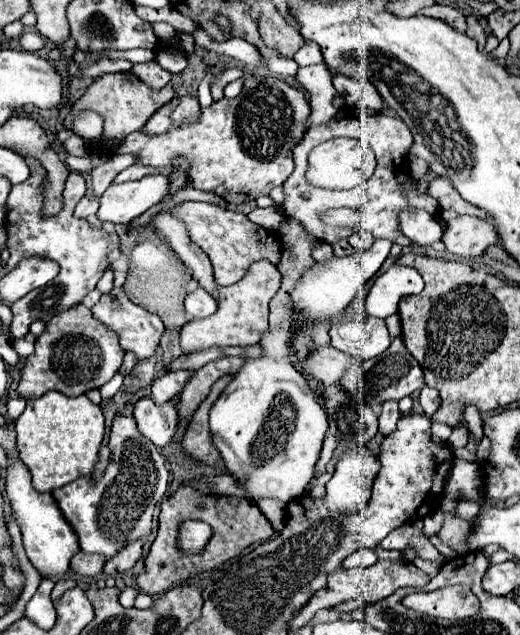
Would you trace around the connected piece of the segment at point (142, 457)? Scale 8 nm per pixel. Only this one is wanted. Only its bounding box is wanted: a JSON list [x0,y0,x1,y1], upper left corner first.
[51,416,169,558]

